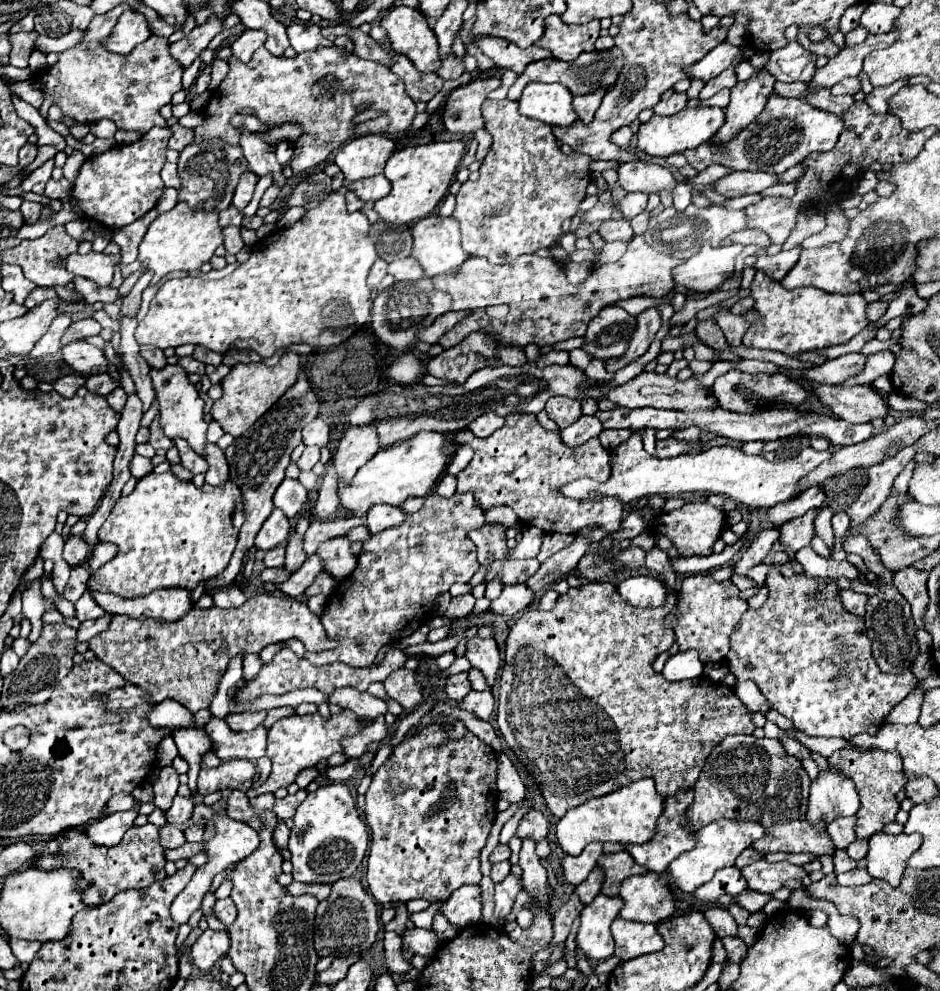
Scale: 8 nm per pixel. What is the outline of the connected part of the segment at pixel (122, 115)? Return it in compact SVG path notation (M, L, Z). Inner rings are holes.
M119 5L103 15L95 15L81 43L59 53L59 61L35 77L35 81L43 85L43 97L53 97L53 105L57 105L65 117L71 117L75 125L111 119L117 129L147 133L155 125L165 127L159 109L171 103L171 97L181 91L183 67L171 57L167 39L151 37L129 55L117 55L105 49L103 41L125 9L129 9L129 5Z

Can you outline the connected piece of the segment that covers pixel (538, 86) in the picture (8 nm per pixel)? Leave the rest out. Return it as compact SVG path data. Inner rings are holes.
M529 83L517 103L519 111L531 119L553 127L569 127L577 119L571 99L571 91L561 83Z

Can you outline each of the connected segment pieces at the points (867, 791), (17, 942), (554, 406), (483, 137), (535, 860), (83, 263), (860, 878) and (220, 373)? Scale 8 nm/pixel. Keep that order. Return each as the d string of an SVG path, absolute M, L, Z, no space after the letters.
M839 749L833 759L831 765L835 765L835 769L843 769L857 787L859 793L859 811L855 813L855 835L859 841L869 839L871 835L883 831L883 827L887 823L895 821L895 815L899 811L899 801L897 801L897 793L905 787L907 777L903 773L903 761L897 753L883 753L881 749L875 749L871 753L861 753L857 749Z
M9 939L9 945L13 949L13 955L21 961L21 963L29 963L33 959L33 955L37 953L37 949L41 947L41 941L27 941L27 939Z
M551 397L545 405L545 411L559 425L559 429L565 429L581 417L581 401L571 397Z
M479 129L479 131L475 133L475 139L477 139L477 143L479 143L475 153L475 159L481 161L481 159L487 155L487 151L489 151L489 147L492 145L492 137L485 129Z
M531 837L523 839L519 851L519 865L523 869L523 887L531 897L549 903L549 885L547 885L547 869L535 853L535 841Z
M73 253L67 257L67 271L85 279L95 281L97 285L109 285L113 279L113 267L119 261L119 255L105 255L105 253Z
M855 869L855 871L849 871L849 873L839 873L839 875L837 875L839 885L851 885L851 887L865 885L865 883L869 883L871 879L873 879L873 877L871 877L865 869Z
M224 364L218 366L206 365L205 374L210 379L212 385L219 384L229 373L230 368Z

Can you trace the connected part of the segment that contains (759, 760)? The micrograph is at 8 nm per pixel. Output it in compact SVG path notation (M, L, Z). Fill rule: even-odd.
M729 735L707 757L703 771L693 787L695 797L687 807L685 829L695 833L715 817L759 821L765 835L753 843L759 853L807 851L817 857L835 853L831 839L825 831L825 823L811 823L807 819L807 789L809 775L801 767L801 761L785 751L777 739L757 739L753 735Z

